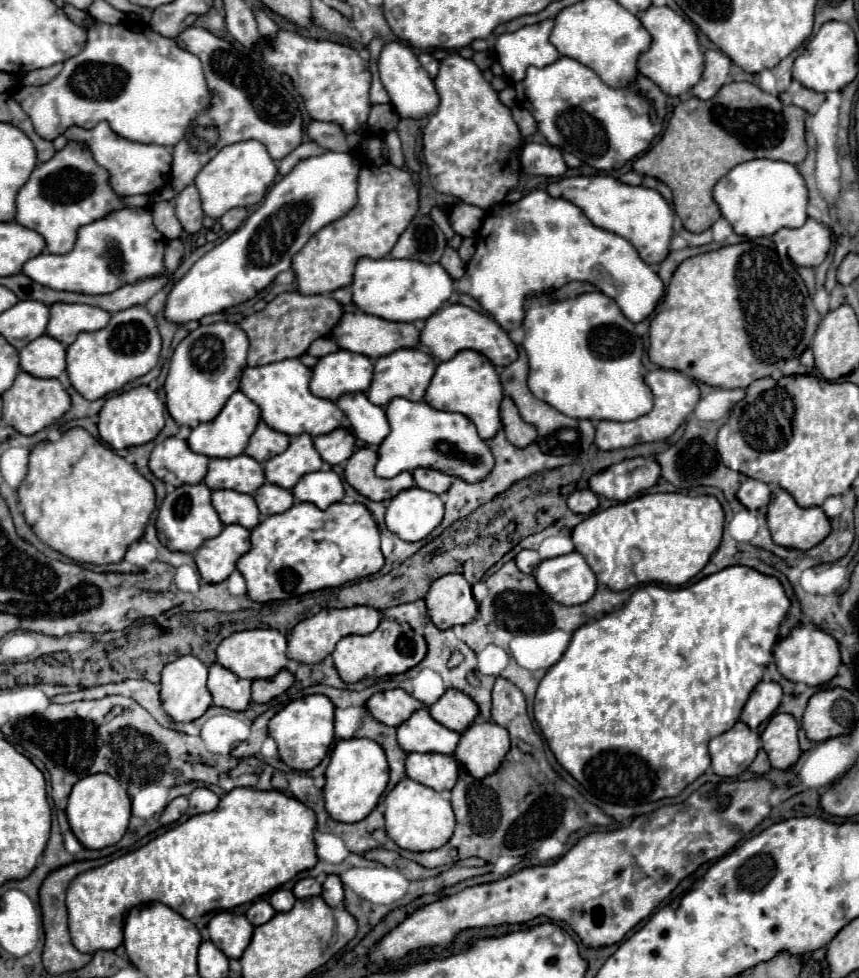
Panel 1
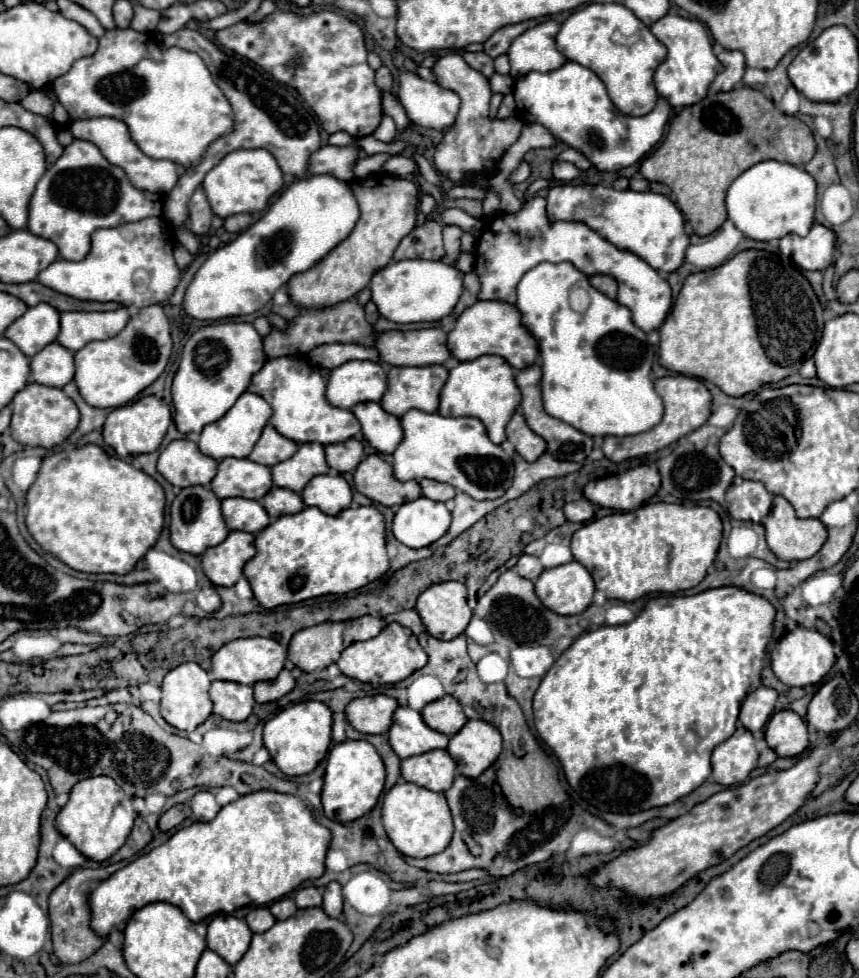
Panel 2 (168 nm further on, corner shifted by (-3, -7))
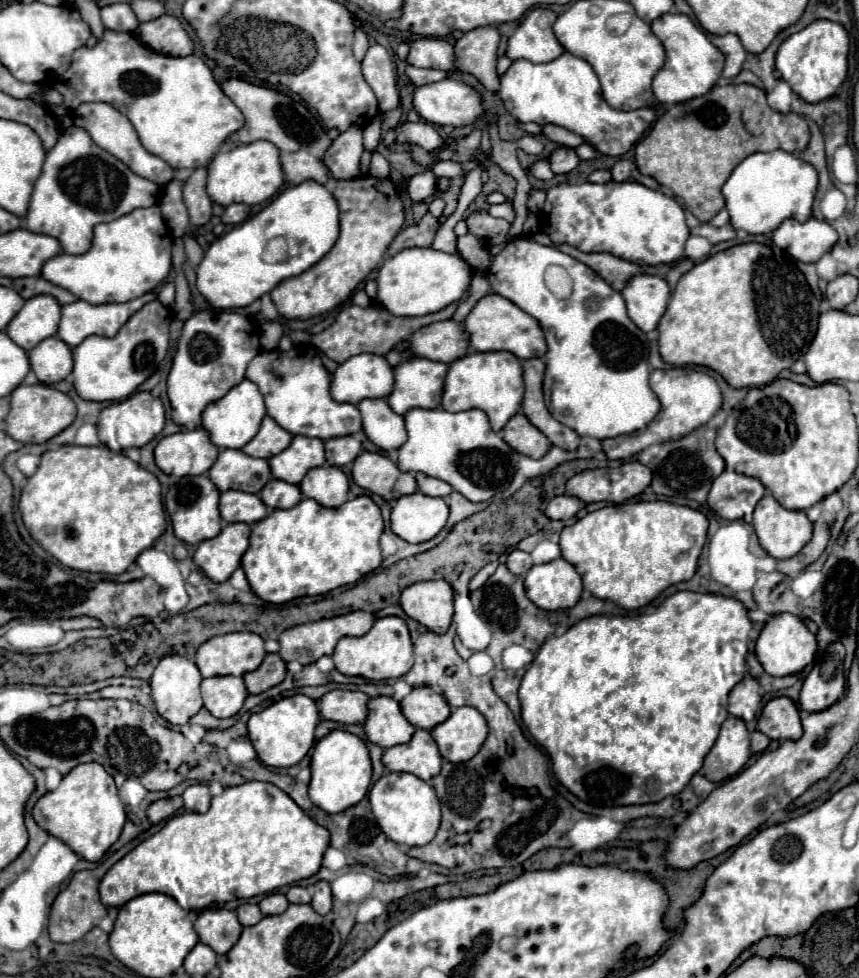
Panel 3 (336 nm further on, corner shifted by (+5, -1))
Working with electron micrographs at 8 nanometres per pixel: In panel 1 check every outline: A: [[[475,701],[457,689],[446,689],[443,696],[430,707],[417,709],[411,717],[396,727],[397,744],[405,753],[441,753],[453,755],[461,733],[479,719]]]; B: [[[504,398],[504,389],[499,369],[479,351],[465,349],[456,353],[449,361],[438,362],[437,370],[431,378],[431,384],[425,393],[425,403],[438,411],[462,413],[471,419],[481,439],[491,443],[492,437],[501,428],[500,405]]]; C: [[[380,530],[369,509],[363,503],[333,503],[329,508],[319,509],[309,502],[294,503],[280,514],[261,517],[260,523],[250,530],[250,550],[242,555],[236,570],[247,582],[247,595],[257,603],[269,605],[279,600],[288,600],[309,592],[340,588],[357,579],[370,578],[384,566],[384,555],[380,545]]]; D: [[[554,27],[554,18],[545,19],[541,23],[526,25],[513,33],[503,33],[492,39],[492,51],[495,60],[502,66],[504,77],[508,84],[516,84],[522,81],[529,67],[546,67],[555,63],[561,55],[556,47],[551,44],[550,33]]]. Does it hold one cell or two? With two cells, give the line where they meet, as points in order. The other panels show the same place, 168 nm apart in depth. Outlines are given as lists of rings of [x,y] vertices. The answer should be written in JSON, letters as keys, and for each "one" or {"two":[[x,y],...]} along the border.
{"A":{"two":[[428,708],[428,712],[436,720],[460,734]]},"B":"one","C":"one","D":"one"}

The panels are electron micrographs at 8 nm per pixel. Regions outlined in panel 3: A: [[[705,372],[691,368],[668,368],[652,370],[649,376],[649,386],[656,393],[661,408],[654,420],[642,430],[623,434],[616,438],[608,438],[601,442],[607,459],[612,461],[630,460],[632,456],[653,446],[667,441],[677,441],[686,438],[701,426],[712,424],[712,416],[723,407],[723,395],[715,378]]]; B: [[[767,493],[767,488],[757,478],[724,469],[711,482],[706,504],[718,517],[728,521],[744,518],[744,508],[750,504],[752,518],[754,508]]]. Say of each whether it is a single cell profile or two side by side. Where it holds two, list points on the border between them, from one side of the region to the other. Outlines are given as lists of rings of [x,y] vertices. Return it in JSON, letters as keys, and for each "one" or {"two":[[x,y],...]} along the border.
{"A":"one","B":"one"}

